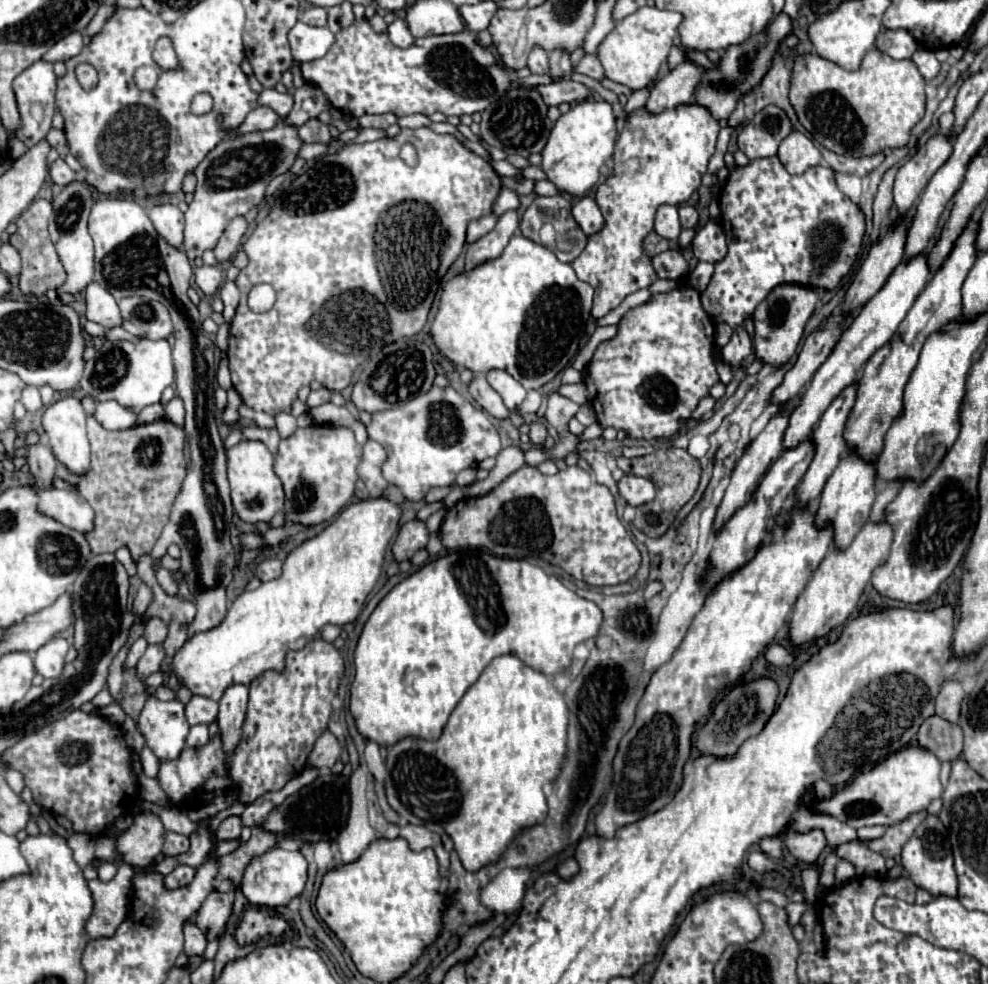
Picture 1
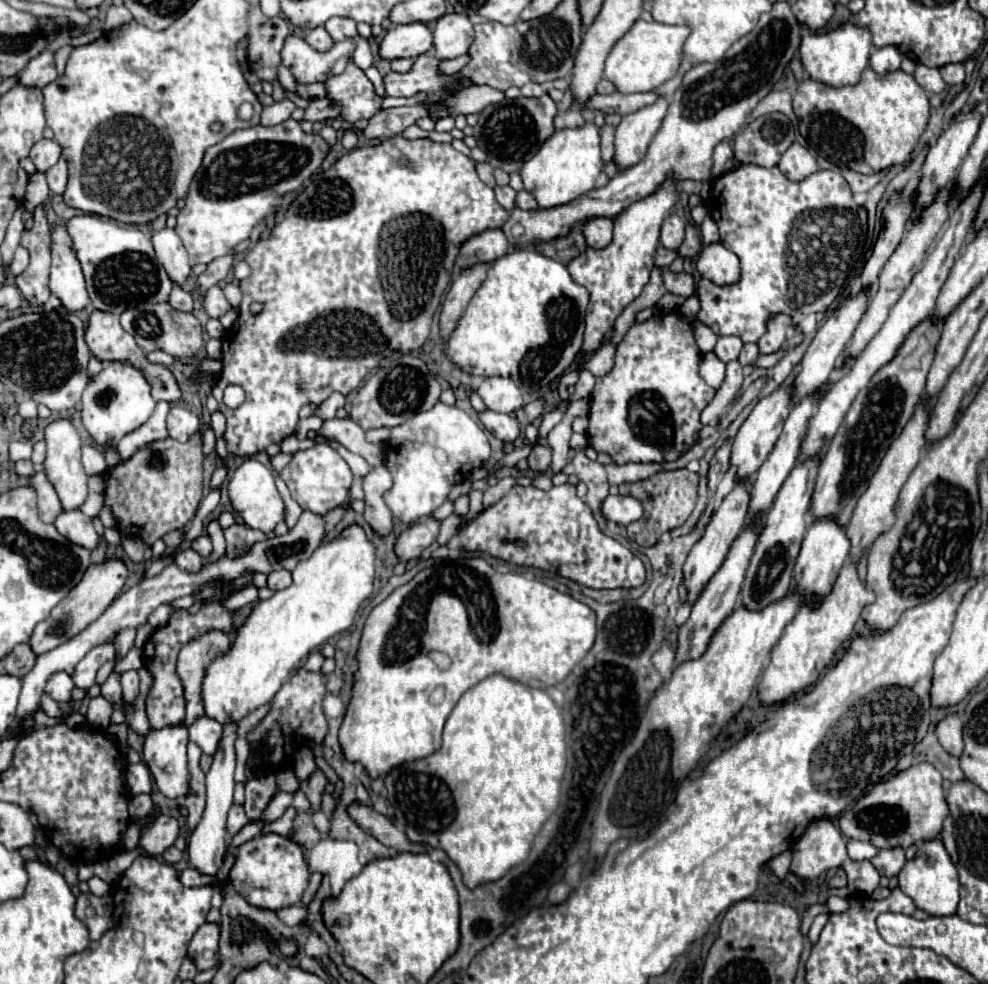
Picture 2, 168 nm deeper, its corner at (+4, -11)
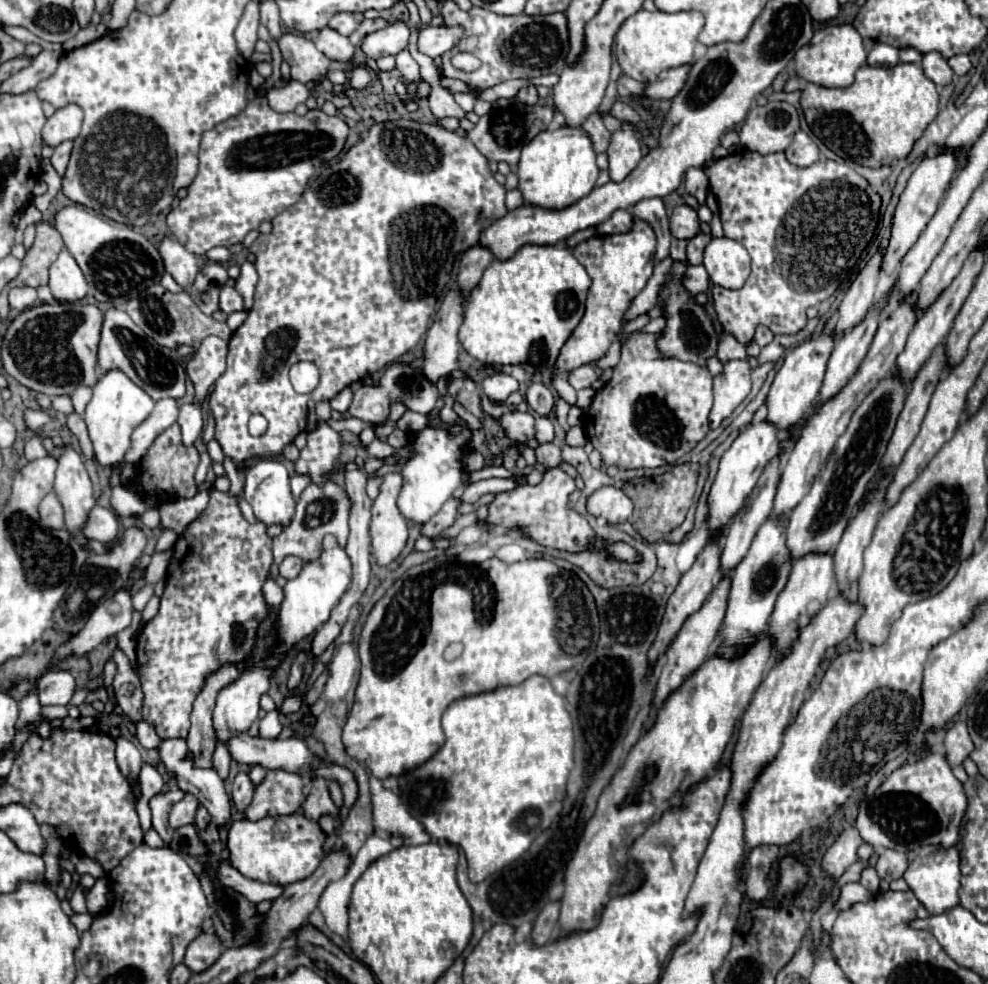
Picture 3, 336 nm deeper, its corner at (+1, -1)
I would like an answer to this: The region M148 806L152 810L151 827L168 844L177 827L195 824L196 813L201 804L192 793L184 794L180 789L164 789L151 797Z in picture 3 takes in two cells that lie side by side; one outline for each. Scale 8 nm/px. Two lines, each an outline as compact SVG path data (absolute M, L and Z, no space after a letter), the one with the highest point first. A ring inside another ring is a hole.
M164 789L163 792L153 795L148 801L148 806L152 810L151 827L158 832L165 844L170 843L175 831L169 822L172 806L181 801L183 797L184 793L180 789L174 789L174 791Z
M192 793L184 794L181 801L172 806L169 816L171 827L175 830L182 825L195 824L196 813L200 806L200 801L197 801L197 798L192 796Z

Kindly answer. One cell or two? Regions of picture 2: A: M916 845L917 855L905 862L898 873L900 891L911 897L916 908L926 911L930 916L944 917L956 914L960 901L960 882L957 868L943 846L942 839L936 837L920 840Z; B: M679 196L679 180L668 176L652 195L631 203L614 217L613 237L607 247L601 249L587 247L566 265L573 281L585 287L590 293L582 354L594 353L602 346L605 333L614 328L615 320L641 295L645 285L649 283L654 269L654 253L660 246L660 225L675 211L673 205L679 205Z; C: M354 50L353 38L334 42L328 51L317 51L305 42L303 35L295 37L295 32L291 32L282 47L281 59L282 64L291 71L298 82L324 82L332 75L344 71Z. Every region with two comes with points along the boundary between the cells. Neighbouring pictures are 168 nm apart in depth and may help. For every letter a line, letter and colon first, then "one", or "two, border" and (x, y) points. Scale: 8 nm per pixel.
A: one
B: one
C: one

